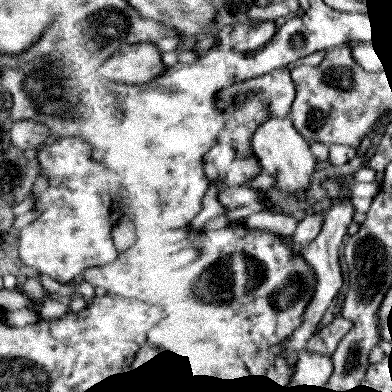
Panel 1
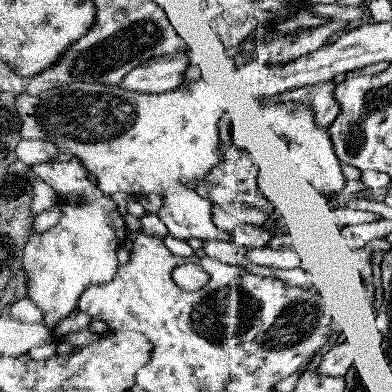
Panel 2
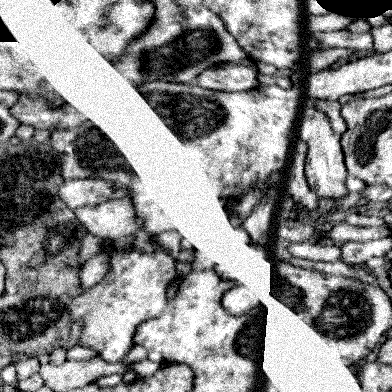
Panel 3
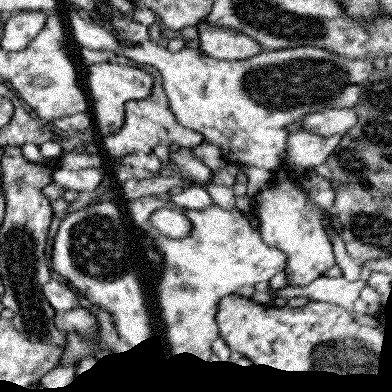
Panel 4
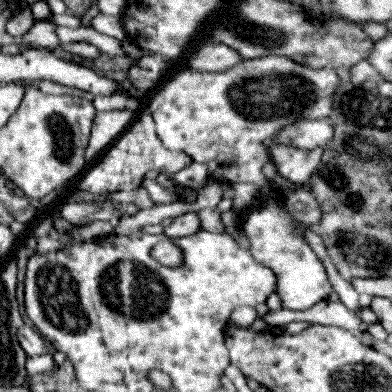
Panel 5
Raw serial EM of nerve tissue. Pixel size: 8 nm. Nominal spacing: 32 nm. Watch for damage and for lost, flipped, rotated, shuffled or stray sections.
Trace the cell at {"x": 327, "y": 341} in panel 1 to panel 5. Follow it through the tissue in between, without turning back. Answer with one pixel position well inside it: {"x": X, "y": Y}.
{"x": 32, "y": 342}

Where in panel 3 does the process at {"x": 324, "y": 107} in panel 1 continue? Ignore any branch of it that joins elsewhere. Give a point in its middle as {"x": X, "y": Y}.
{"x": 386, "y": 142}

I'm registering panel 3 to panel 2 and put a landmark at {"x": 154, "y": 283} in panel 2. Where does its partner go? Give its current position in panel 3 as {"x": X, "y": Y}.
{"x": 201, "y": 313}

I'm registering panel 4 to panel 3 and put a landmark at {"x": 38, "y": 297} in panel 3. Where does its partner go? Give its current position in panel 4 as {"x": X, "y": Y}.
{"x": 376, "y": 215}

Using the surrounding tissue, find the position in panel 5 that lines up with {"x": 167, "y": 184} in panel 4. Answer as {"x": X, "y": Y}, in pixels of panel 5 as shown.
{"x": 159, "y": 216}

